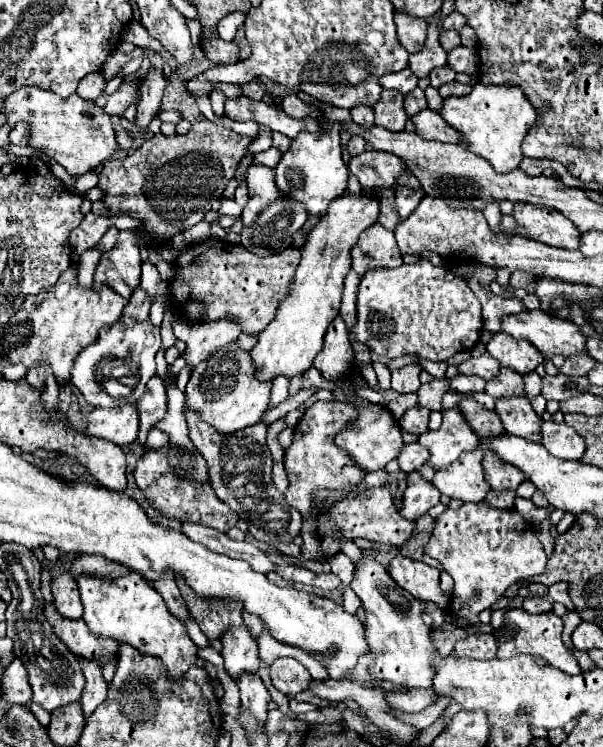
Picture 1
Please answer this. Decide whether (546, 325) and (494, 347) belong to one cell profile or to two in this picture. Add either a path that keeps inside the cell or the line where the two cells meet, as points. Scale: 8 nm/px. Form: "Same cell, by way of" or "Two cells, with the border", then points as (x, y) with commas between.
Two cells, with the border (501, 330), (509, 334), (509, 336), (528, 340), (547, 358)

